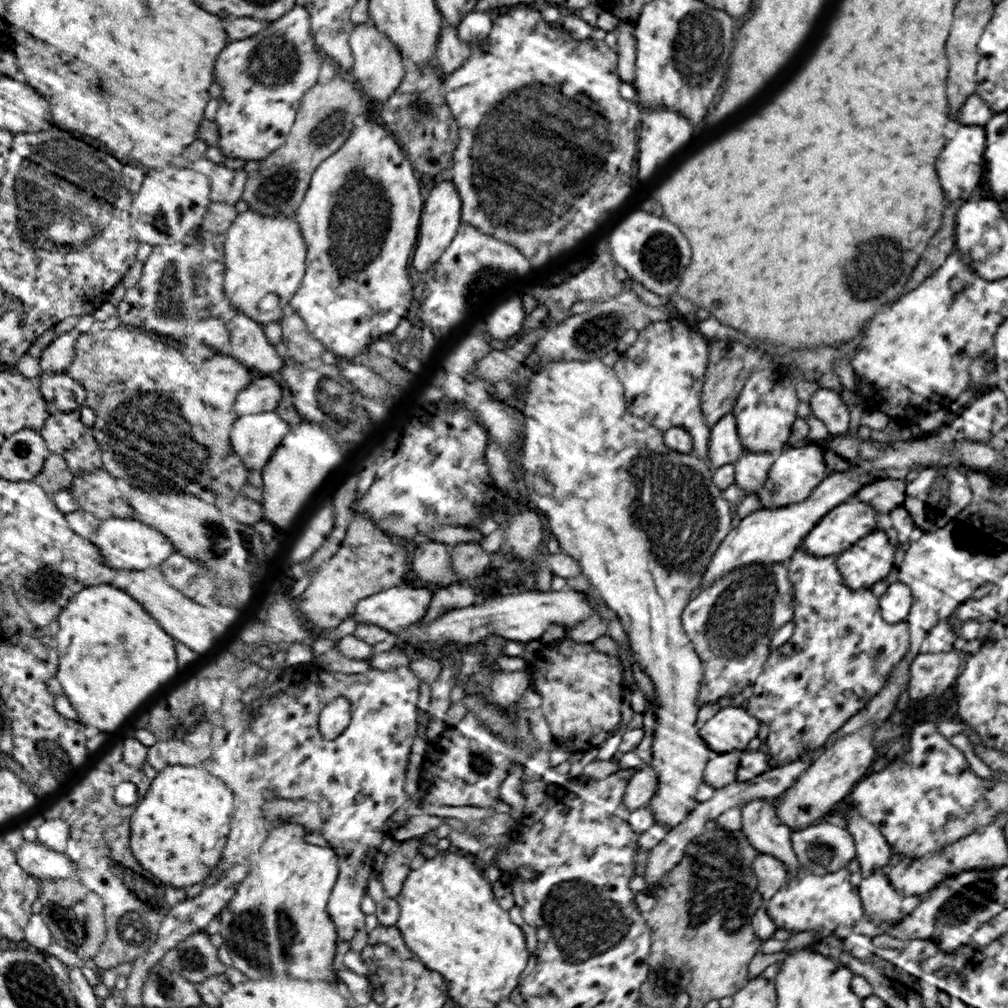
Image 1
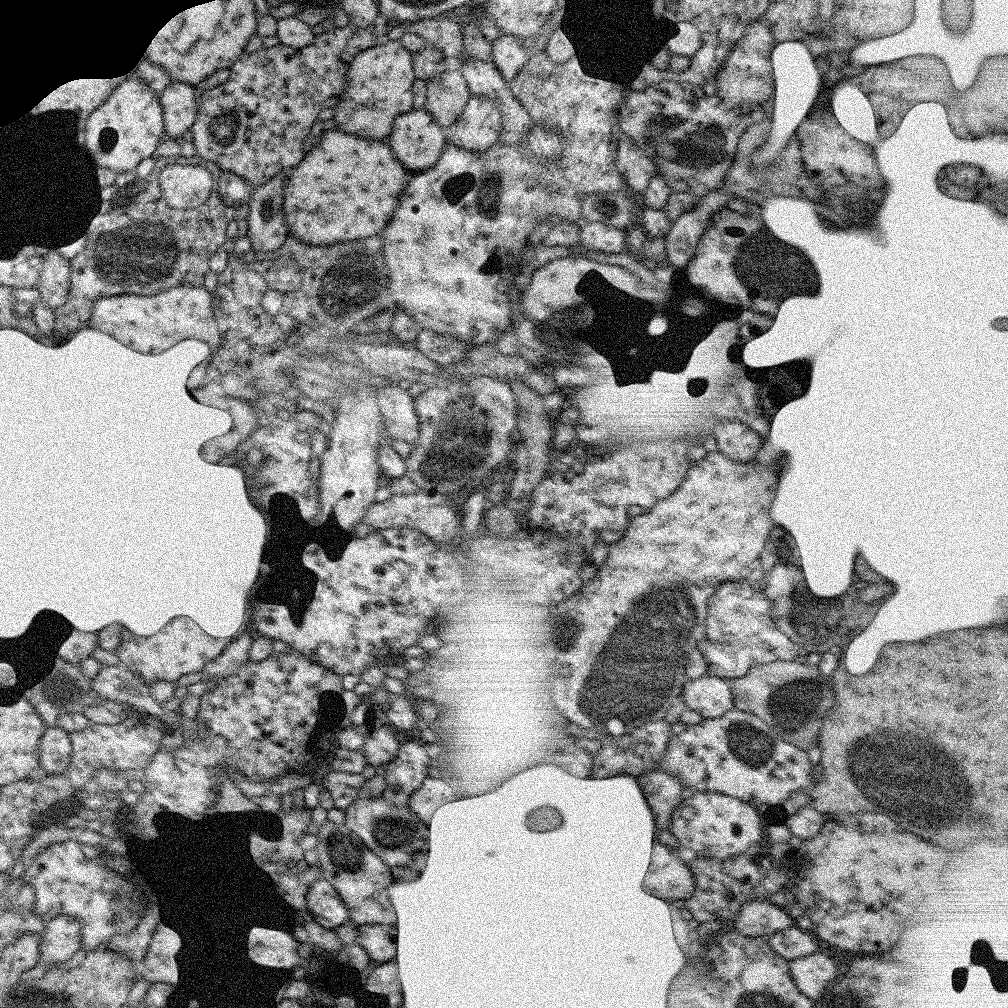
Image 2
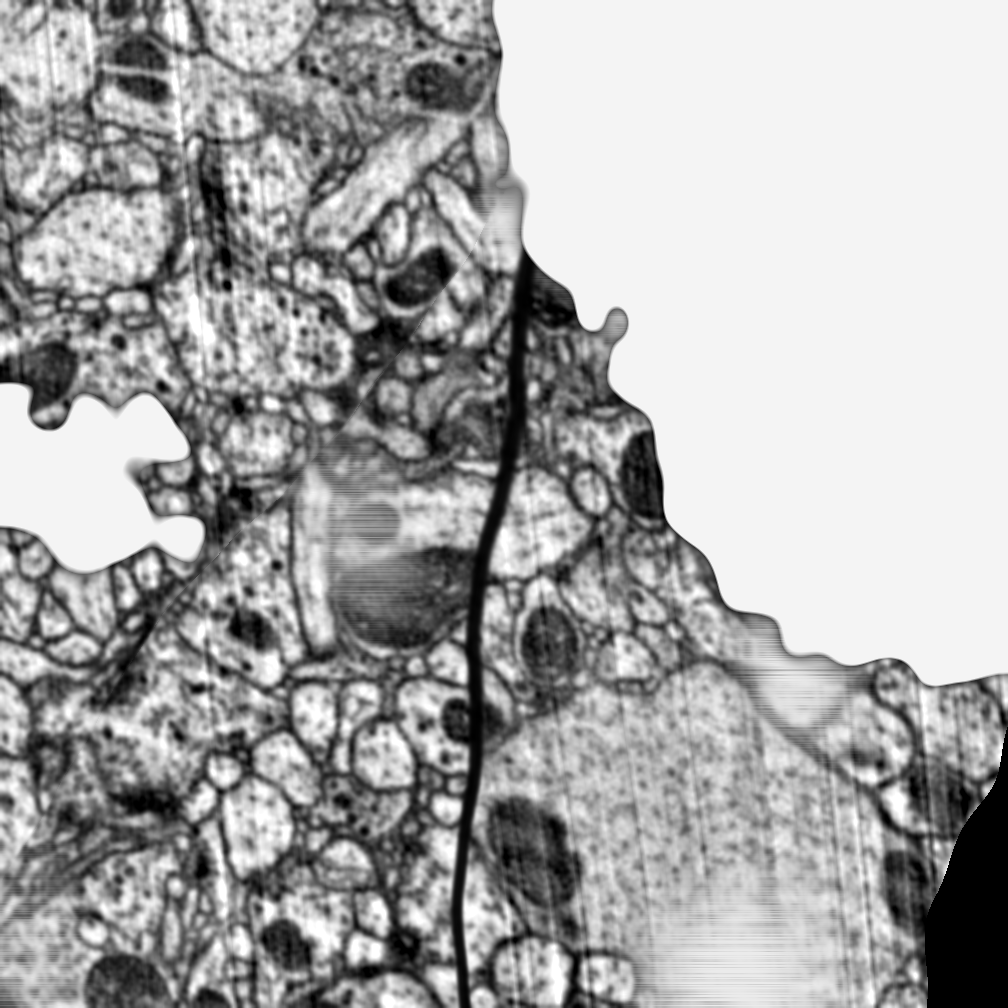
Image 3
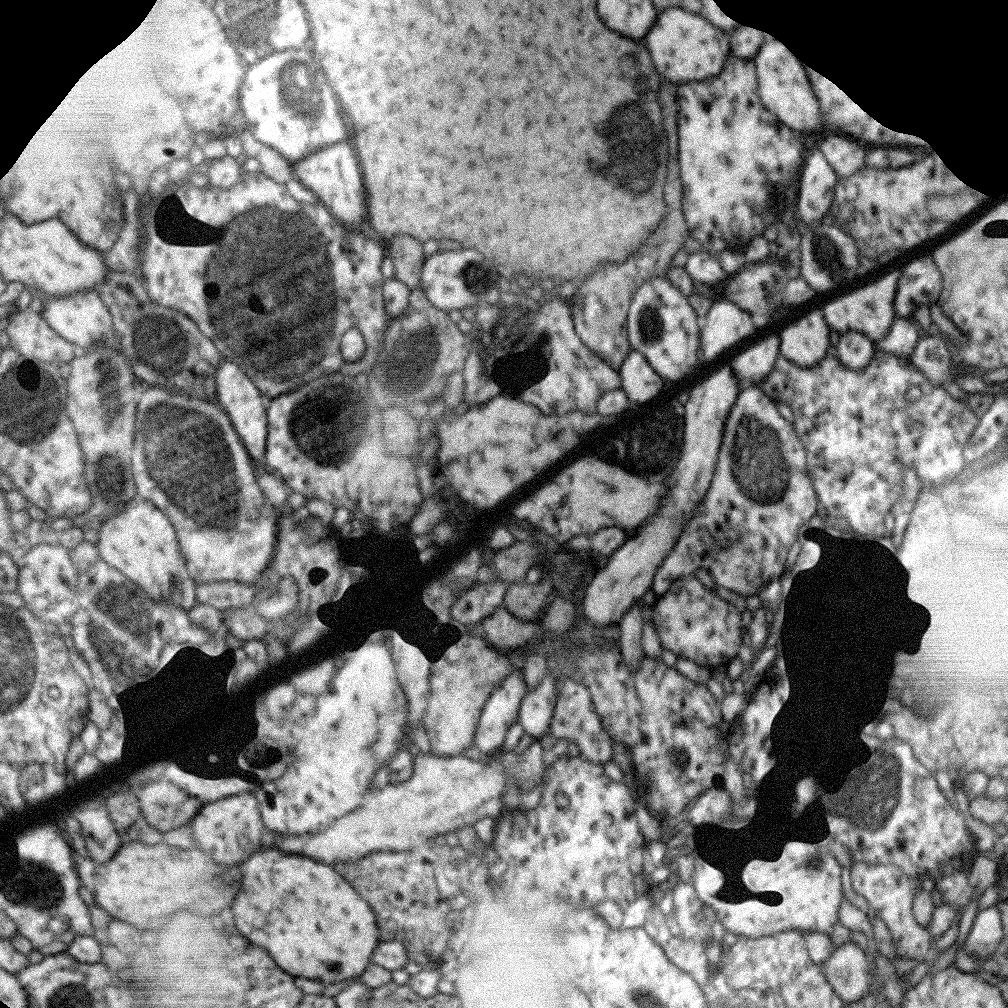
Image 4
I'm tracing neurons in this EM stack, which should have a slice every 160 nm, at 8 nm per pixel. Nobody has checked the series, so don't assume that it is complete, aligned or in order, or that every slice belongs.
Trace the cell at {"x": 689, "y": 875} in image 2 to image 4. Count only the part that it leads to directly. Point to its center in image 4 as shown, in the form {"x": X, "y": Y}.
{"x": 804, "y": 332}

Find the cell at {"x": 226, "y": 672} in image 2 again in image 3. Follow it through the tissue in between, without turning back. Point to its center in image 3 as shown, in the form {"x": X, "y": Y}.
{"x": 122, "y": 304}

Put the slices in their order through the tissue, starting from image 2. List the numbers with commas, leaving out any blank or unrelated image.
2, 3, 4, 1

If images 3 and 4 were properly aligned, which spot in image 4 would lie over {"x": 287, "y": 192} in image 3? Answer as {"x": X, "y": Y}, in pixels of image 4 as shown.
{"x": 562, "y": 831}

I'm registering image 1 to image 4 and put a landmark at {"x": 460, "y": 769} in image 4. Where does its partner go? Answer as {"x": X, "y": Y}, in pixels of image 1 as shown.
{"x": 301, "y": 621}

